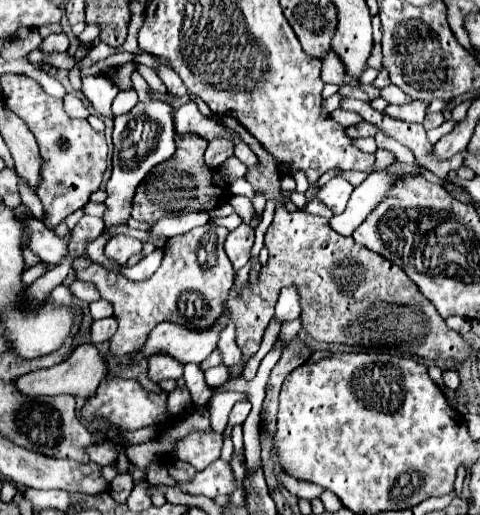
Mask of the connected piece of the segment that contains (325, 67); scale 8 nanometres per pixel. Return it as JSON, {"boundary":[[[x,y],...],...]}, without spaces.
{"boundary":[[[328,50],[326,56],[322,58],[322,82],[326,84],[336,84],[336,86],[358,86],[356,78],[352,80],[346,74],[346,68],[342,64],[342,60],[338,58],[338,54],[334,50]]]}

